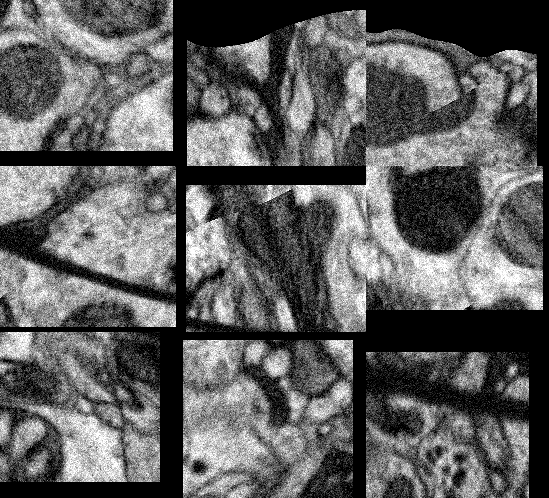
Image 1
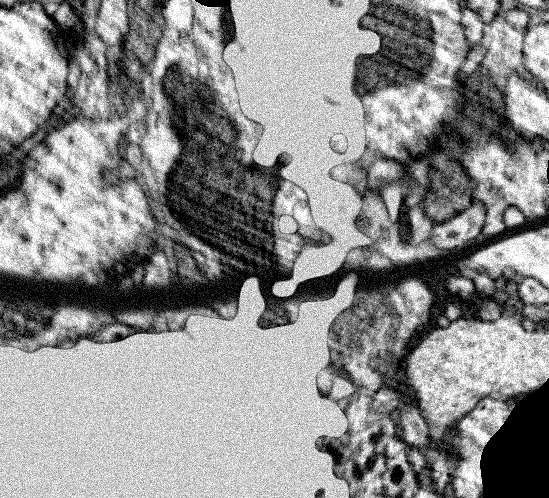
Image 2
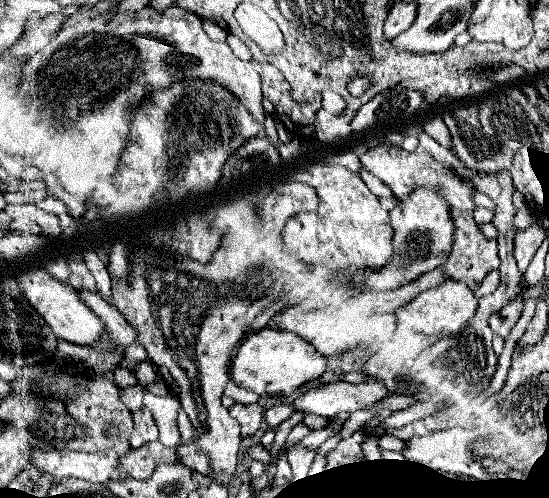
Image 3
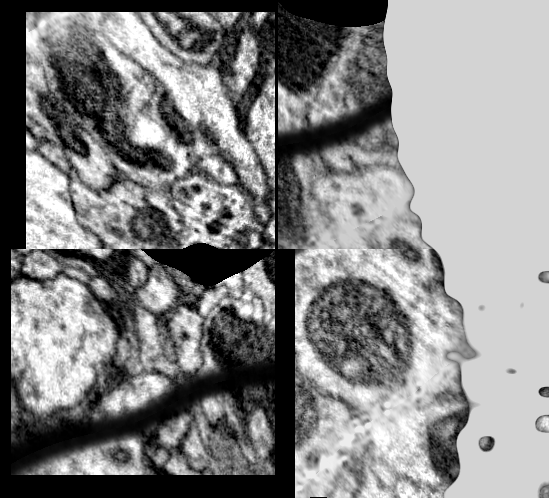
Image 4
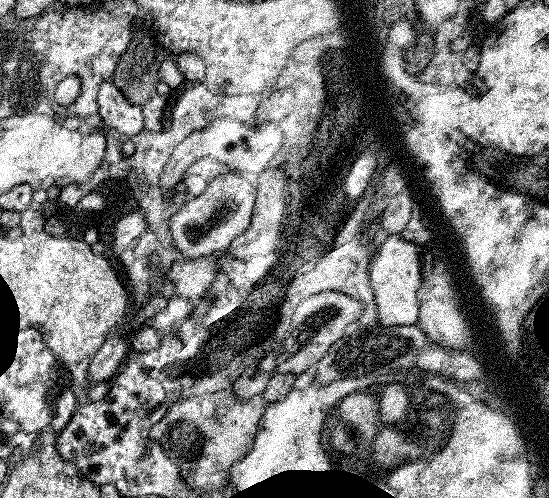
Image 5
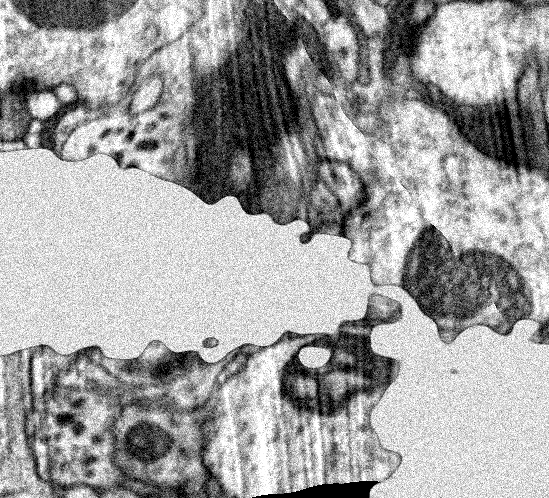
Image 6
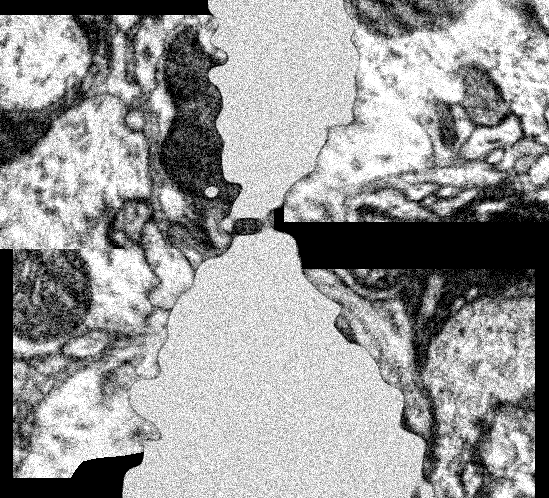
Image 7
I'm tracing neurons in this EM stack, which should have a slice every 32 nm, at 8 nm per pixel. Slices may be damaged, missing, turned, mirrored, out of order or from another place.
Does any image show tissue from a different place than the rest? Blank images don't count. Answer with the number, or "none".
3

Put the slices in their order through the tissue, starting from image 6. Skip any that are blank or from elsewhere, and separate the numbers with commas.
6, 7, 4, 1, 5, 2

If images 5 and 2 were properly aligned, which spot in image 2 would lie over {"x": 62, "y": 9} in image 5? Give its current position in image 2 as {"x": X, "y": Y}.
{"x": 537, "y": 144}

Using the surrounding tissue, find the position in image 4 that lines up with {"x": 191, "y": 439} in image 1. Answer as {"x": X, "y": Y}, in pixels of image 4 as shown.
{"x": 372, "y": 185}

